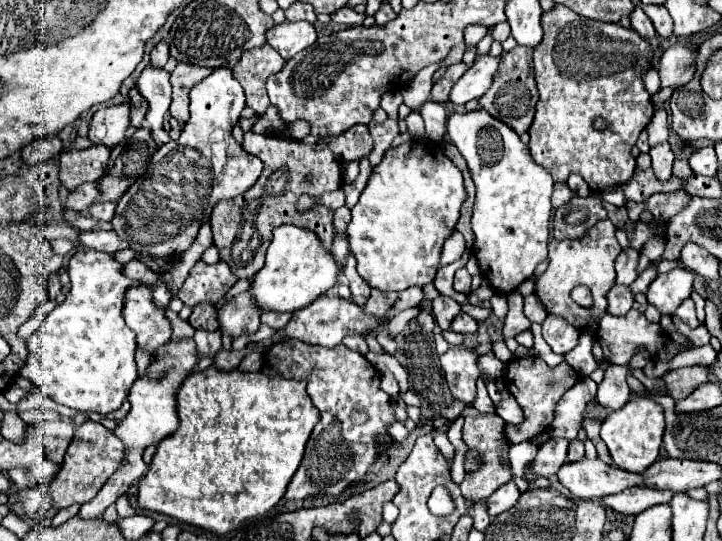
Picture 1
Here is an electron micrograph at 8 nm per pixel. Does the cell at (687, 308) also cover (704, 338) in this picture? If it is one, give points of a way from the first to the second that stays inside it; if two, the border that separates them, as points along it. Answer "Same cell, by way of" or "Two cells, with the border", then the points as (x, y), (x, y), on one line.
Two cells, with the border (677, 317), (682, 322), (685, 322), (688, 326), (690, 326), (690, 328), (693, 329), (695, 327), (698, 327), (701, 323)

